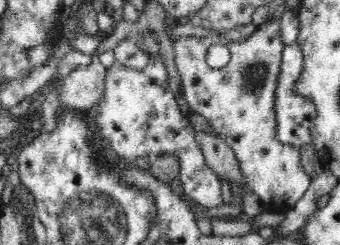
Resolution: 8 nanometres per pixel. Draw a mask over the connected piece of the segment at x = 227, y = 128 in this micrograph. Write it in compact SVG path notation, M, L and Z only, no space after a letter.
M270 18L260 24L246 42L223 40L230 51L230 61L222 68L212 68L206 64L206 54L208 48L218 42L221 38L216 34L184 36L172 42L174 62L181 78L180 93L189 108L204 116L212 130L232 147L247 186L260 197L265 211L286 216L310 188L311 178L302 167L300 148L282 144L277 139L274 92L285 47L280 36L280 22Z

